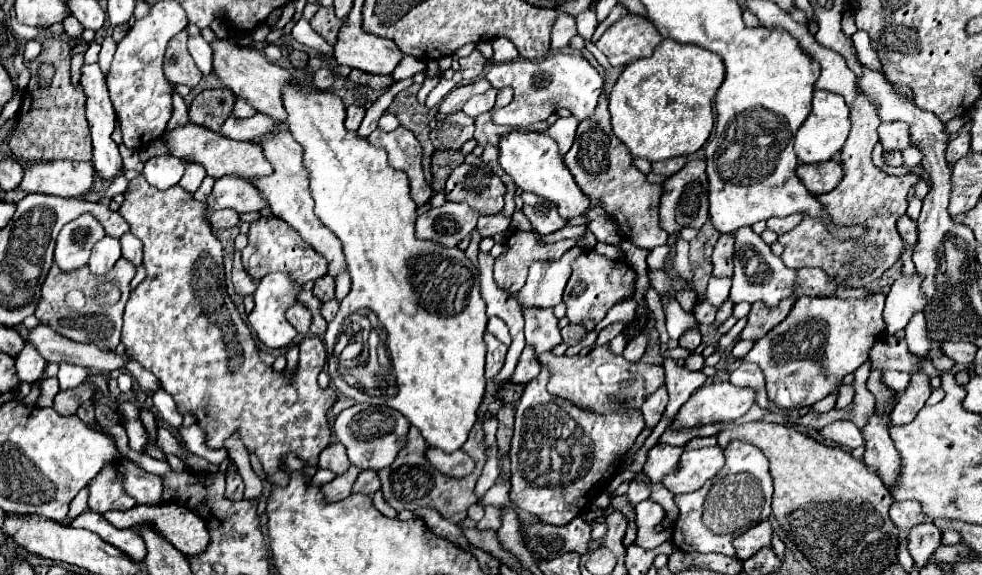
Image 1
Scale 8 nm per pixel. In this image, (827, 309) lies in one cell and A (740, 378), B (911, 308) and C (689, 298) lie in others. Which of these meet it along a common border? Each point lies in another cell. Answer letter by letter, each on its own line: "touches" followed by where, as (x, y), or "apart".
A: touches (763, 380)
B: touches (883, 317)
C: apart

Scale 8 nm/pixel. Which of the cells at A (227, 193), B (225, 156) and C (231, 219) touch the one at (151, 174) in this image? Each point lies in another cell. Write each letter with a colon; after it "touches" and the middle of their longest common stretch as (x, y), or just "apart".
A: apart
B: touches (176, 156)
C: apart

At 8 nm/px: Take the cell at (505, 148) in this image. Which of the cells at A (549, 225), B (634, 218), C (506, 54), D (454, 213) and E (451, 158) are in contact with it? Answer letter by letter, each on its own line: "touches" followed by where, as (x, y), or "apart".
A: touches (550, 201)
B: touches (576, 181)
C: apart
D: apart
E: apart

